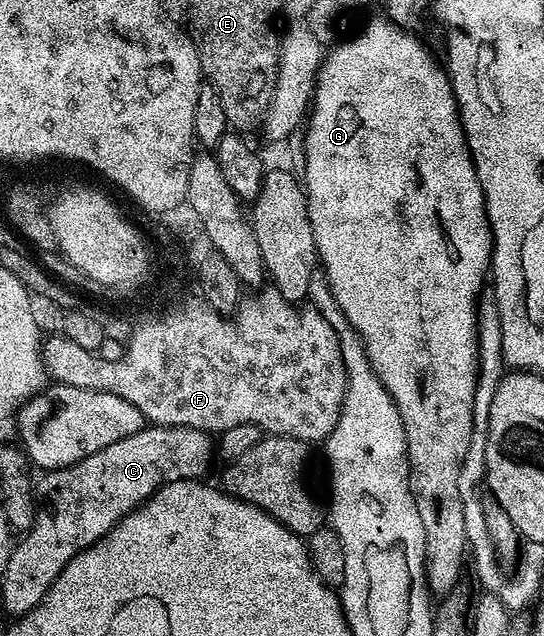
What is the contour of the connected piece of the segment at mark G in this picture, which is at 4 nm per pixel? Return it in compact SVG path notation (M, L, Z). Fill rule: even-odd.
M390 19L371 20L359 33L356 34L352 40L340 39L326 53L323 65L319 67L319 76L315 79L315 94L313 97L313 107L309 112L309 119L305 124L305 132L307 128L307 137L303 140L303 172L301 171L301 183L307 193L307 209L309 210L309 222L313 226L313 238L315 239L315 251L317 253L318 263L321 265L322 275L326 276L327 284L331 287L333 298L337 302L337 306L345 314L348 324L355 333L359 335L363 342L363 349L367 352L367 357L371 363L371 369L377 374L377 378L381 382L381 386L385 386L385 390L393 398L393 402L397 406L397 410L401 414L401 422L405 426L405 442L407 443L407 461L409 462L409 470L411 471L411 493L415 499L417 506L417 514L421 514L421 526L425 526L425 566L427 567L427 586L432 593L443 592L442 594L450 593L454 588L455 580L463 572L463 560L465 564L465 553L468 551L467 535L465 534L465 518L463 517L463 503L461 502L461 494L457 486L457 478L461 470L461 462L465 458L465 450L469 450L469 442L471 441L472 430L472 414L473 414L473 394L475 393L475 383L477 382L477 374L479 373L479 360L475 357L477 354L477 326L475 325L475 315L479 309L479 294L484 291L486 281L489 276L489 269L491 267L491 227L487 221L487 211L485 210L485 202L483 201L483 191L481 190L481 182L477 178L477 170L475 164L471 161L471 151L467 145L467 139L463 133L463 123L459 120L459 103L455 101L455 91L451 89L451 78L446 71L434 60L433 57L427 53L427 48L421 41L415 37L415 34L405 34L404 29L398 28Z

